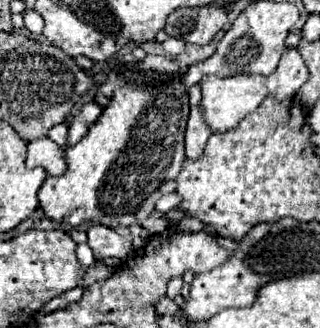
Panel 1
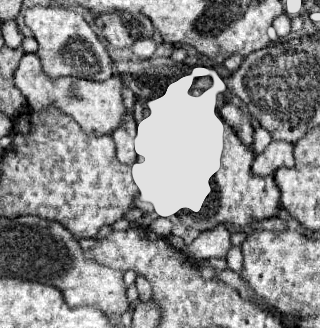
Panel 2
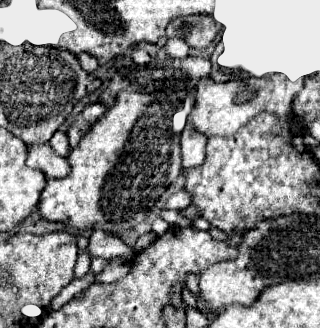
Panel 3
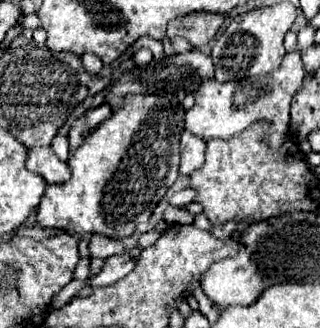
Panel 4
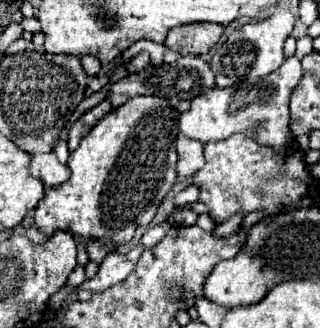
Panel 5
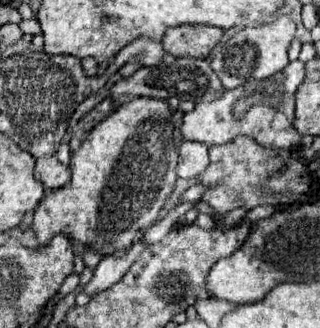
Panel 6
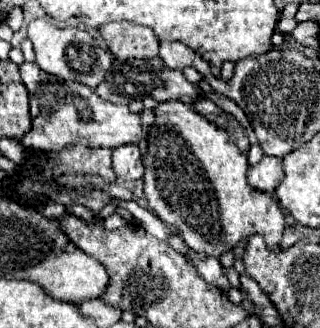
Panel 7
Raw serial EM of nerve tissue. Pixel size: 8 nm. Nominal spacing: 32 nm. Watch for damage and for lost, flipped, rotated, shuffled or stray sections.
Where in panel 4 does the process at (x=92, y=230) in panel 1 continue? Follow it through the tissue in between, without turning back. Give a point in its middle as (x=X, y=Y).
(x=101, y=247)

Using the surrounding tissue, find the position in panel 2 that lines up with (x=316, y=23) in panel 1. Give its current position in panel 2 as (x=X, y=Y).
(x=7, y=26)

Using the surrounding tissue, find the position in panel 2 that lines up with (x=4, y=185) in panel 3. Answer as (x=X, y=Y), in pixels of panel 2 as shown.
(x=315, y=185)

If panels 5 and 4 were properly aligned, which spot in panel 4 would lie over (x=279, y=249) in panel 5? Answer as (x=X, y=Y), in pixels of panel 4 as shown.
(x=276, y=251)

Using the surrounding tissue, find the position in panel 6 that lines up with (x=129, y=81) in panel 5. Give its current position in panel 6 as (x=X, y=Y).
(x=127, y=80)

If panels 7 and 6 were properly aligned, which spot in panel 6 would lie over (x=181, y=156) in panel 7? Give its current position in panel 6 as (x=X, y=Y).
(x=135, y=156)

